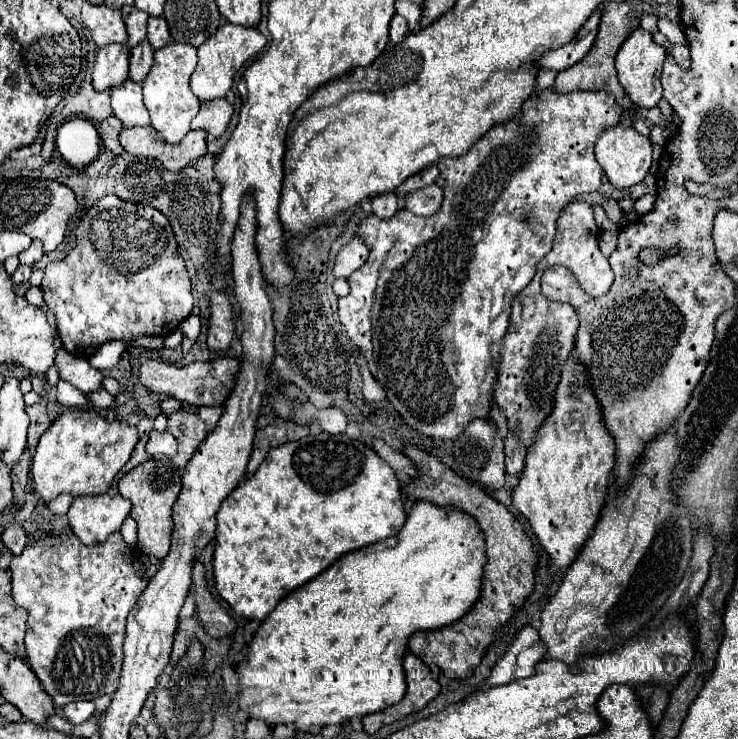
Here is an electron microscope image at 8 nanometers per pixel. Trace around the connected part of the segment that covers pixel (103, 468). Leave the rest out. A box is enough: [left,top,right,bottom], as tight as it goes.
[33,409,137,503]

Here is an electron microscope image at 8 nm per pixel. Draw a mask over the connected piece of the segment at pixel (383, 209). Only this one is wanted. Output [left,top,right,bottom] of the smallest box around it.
[373,193,399,219]

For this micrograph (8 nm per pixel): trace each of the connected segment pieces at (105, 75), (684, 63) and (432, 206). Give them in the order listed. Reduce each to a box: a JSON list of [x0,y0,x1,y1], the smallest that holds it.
[[93,47,129,91],[669,43,691,69],[405,185,443,217]]

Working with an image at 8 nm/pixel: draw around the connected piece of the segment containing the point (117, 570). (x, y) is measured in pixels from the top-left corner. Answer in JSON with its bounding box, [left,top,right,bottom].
[9,531,149,707]

